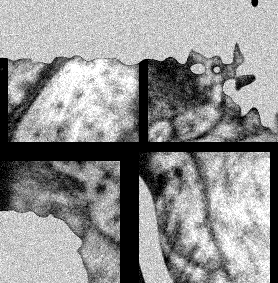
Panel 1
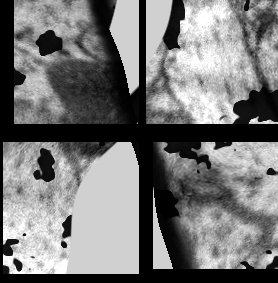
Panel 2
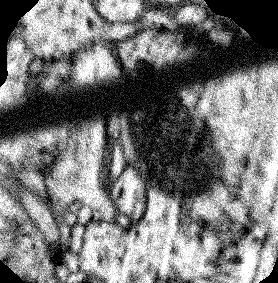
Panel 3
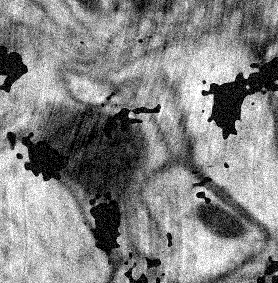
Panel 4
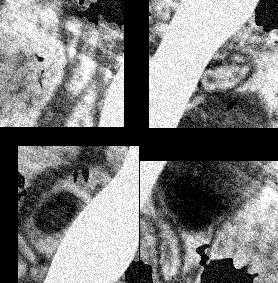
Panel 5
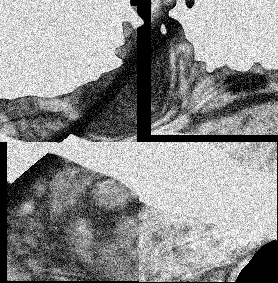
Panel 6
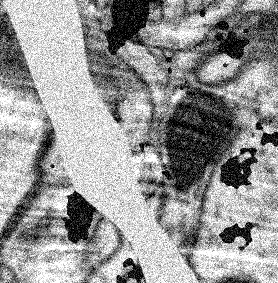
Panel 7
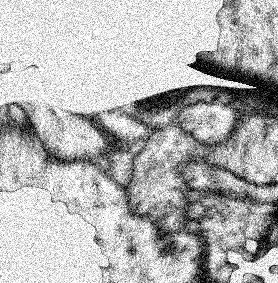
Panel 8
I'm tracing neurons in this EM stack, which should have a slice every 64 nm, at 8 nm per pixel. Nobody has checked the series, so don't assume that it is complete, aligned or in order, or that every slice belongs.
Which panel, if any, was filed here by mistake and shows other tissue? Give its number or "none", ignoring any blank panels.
1

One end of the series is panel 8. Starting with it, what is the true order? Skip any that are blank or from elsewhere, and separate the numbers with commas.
8, 2, 3, 5, 4, 6, 7

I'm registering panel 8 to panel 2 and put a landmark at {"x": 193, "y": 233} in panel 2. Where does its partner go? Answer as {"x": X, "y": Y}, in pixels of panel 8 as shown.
{"x": 219, "y": 207}

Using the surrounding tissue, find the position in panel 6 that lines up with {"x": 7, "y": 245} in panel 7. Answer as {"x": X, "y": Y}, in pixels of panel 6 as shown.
{"x": 273, "y": 90}

